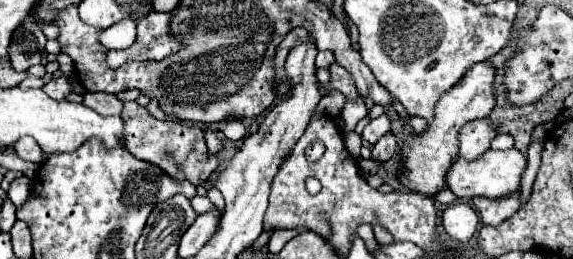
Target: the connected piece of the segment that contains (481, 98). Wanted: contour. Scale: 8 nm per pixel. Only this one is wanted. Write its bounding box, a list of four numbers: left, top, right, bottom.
[398,61,496,197]

